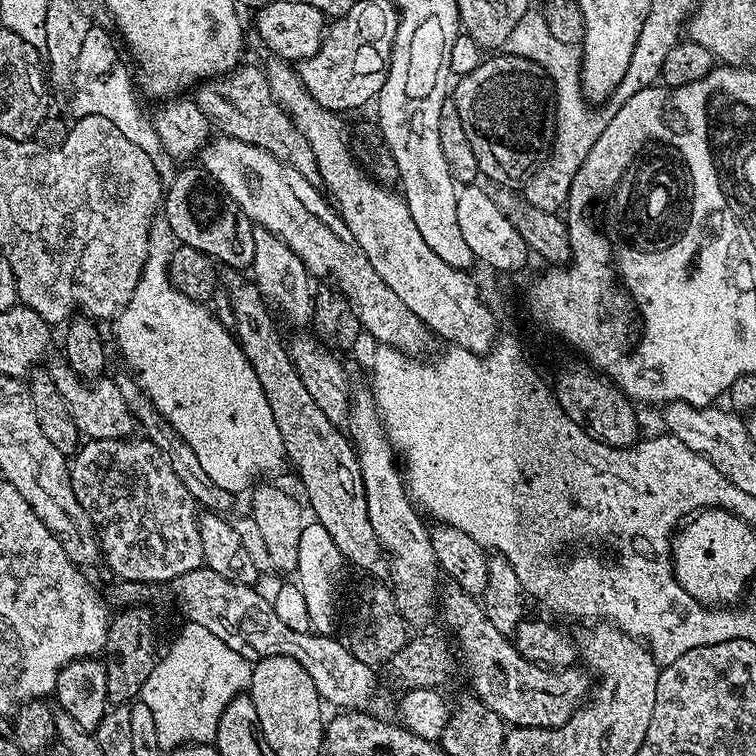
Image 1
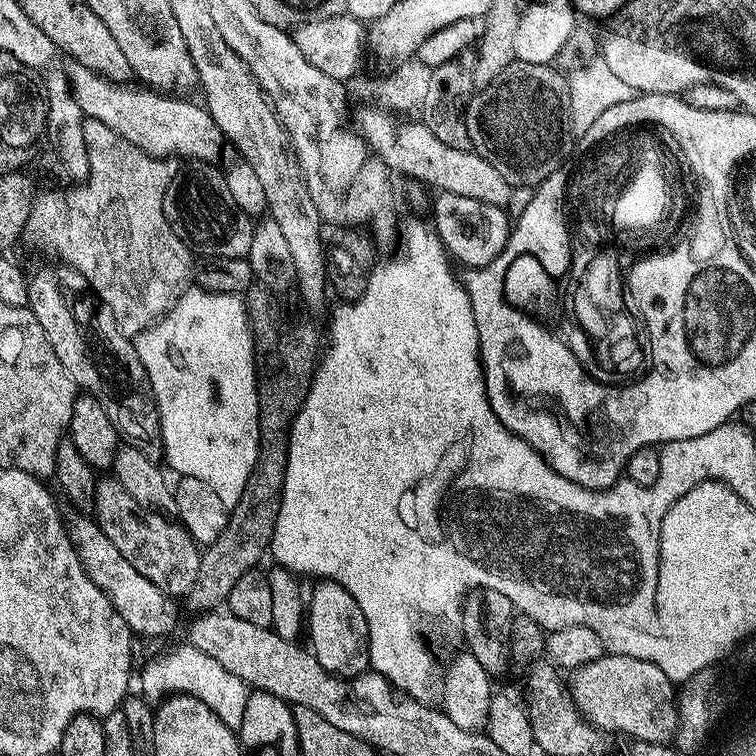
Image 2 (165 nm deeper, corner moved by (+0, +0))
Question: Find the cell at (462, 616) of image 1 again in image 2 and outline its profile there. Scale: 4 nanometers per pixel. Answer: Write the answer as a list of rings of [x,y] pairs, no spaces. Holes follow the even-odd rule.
[[[605,654],[573,669],[568,689],[584,719],[605,734],[625,732],[633,741],[668,744],[680,724],[678,688],[654,662]]]

